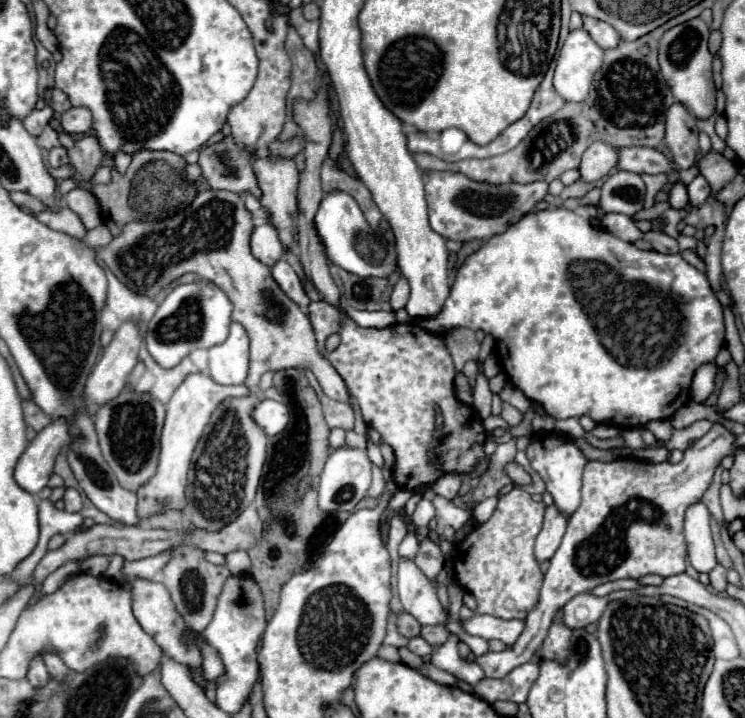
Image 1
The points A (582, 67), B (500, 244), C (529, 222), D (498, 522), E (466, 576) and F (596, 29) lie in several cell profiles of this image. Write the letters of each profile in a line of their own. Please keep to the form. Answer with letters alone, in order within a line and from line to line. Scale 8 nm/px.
A
B C
D E
F

